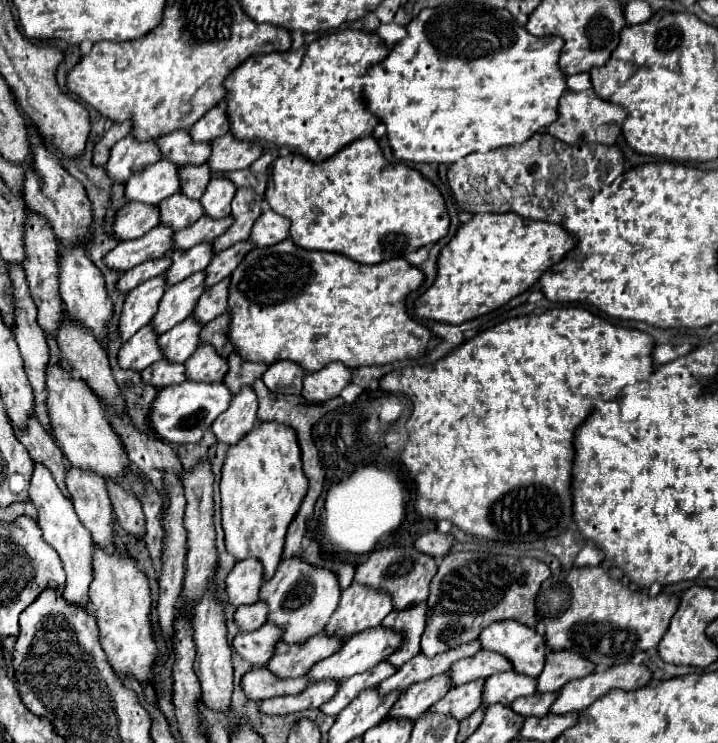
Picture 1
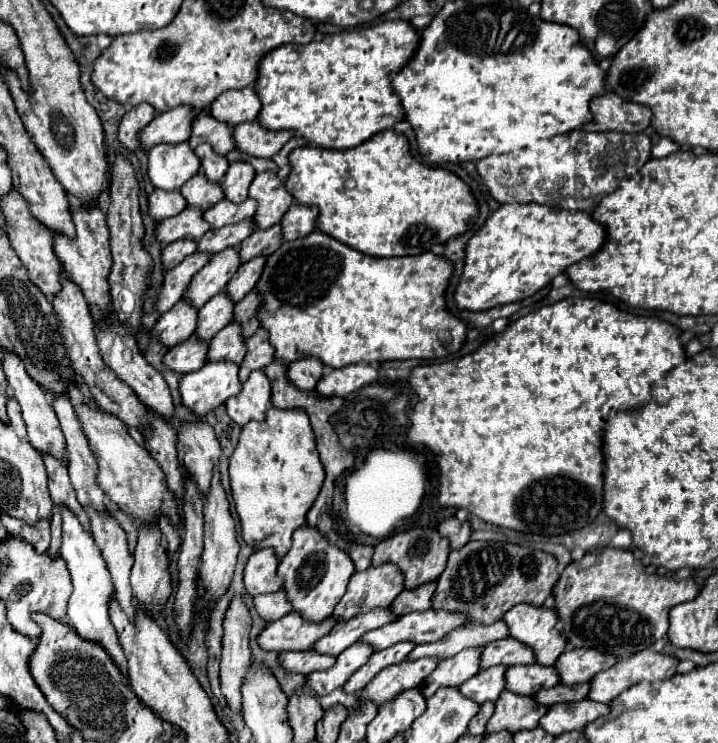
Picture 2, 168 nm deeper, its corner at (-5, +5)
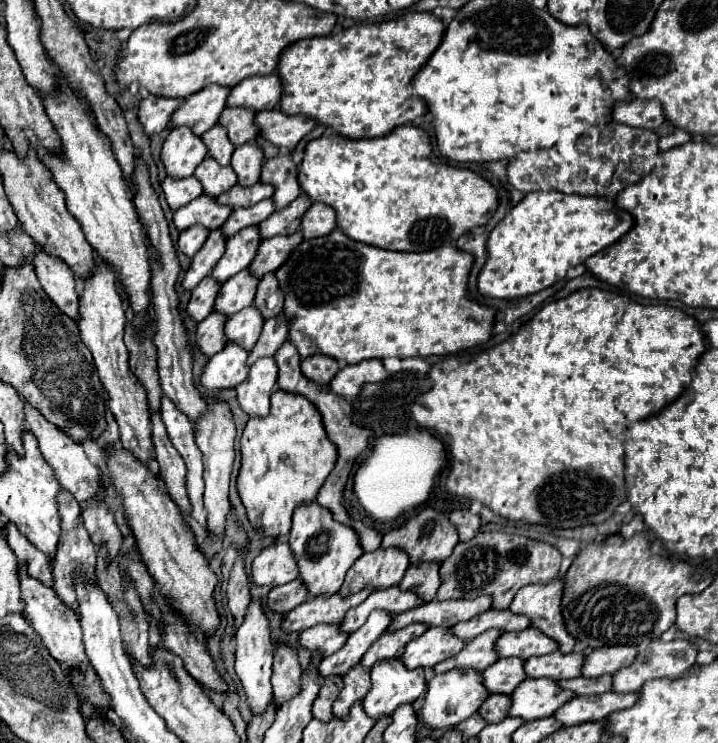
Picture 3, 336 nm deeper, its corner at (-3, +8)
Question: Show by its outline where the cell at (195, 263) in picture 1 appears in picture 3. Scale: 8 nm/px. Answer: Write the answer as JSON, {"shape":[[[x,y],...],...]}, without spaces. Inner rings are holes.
{"shape":[[[263,199],[251,207],[239,207],[237,211],[231,213],[231,217],[225,221],[225,225],[221,227],[225,231],[227,237],[233,237],[235,233],[239,233],[243,227],[249,225],[259,225],[263,219],[267,219],[271,213],[275,211],[275,203],[273,199]]]}

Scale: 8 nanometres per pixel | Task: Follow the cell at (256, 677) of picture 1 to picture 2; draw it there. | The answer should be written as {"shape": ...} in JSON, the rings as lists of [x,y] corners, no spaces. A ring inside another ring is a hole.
{"shape":[[[313,650],[307,652],[283,652],[279,656],[279,664],[283,670],[293,674],[311,674],[315,670],[327,670],[331,668],[335,658],[329,658],[325,654],[313,654]]]}

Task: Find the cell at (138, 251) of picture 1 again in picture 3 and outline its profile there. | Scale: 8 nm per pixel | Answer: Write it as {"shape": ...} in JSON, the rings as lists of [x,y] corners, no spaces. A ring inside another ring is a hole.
{"shape":[[[201,195],[193,199],[189,205],[177,209],[173,215],[173,223],[179,231],[197,223],[205,225],[207,229],[219,229],[225,223],[227,215],[231,213],[233,213],[233,207],[219,205],[217,199],[211,195]]]}

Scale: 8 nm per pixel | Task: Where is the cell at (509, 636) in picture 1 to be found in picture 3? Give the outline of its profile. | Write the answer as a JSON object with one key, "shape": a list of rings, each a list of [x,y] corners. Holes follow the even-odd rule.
{"shape":[[[553,579],[549,583],[531,583],[517,591],[511,611],[527,615],[533,621],[533,627],[555,639],[563,653],[571,653],[575,647],[575,637],[567,633],[563,615],[561,615],[561,597],[563,597],[563,579]]]}

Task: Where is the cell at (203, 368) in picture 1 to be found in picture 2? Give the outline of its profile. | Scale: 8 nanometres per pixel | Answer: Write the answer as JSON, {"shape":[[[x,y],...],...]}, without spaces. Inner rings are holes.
{"shape":[[[233,322],[223,330],[219,330],[219,334],[209,342],[207,350],[209,362],[233,362],[239,366],[243,356],[245,356],[245,344],[241,332],[237,330],[237,326],[233,326]]]}

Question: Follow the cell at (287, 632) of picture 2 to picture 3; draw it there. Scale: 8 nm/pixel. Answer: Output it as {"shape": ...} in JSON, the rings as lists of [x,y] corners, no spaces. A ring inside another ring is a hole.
{"shape":[[[367,587],[355,595],[349,595],[349,597],[341,597],[339,593],[333,593],[333,595],[321,595],[321,597],[309,599],[307,603],[297,605],[291,613],[285,615],[283,629],[287,633],[293,633],[293,631],[309,629],[319,623],[339,623],[345,617],[345,613],[351,607],[365,601],[369,597],[369,593],[373,593],[371,587]]]}

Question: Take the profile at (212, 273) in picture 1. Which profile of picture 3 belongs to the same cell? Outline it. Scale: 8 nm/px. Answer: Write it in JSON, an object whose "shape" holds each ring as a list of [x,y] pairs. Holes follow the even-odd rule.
{"shape":[[[299,195],[291,205],[283,207],[283,209],[277,209],[271,217],[267,217],[259,225],[261,237],[269,239],[269,237],[275,237],[275,235],[293,235],[299,229],[301,219],[303,219],[305,211],[311,207],[311,203],[313,201],[309,197]]]}

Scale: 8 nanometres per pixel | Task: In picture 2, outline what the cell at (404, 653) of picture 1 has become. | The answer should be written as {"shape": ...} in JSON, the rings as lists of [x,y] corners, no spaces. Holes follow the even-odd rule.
{"shape":[[[429,582],[425,586],[419,586],[417,590],[403,590],[389,608],[395,616],[405,616],[409,612],[421,612],[431,608],[431,596],[435,592],[435,582]]]}

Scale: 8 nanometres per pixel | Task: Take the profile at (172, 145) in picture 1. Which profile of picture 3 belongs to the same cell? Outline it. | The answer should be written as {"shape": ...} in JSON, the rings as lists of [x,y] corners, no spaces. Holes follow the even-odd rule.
{"shape":[[[227,107],[219,117],[219,123],[227,127],[231,143],[243,145],[255,141],[259,135],[259,127],[255,125],[255,115],[257,115],[255,109],[251,111],[247,107]]]}

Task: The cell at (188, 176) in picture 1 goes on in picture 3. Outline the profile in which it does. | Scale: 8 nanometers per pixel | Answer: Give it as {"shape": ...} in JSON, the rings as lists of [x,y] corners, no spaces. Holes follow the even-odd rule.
{"shape":[[[221,125],[211,127],[211,129],[203,135],[203,141],[205,141],[207,149],[209,149],[209,155],[211,155],[219,165],[229,165],[231,155],[233,155],[233,151],[235,151],[235,145],[229,141],[225,127],[221,127]]]}

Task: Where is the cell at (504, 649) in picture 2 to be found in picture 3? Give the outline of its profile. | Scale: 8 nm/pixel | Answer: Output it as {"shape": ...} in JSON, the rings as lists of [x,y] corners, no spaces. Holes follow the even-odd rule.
{"shape":[[[533,627],[519,631],[519,633],[503,633],[497,643],[499,657],[529,659],[533,655],[553,653],[557,649],[559,649],[559,643],[555,643],[551,637],[547,637],[545,633],[541,633],[539,629],[533,629]],[[539,649],[543,649],[543,651],[539,651]]]}

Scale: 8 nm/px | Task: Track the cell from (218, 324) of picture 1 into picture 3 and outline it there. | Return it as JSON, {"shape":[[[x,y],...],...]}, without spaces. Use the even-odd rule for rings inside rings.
{"shape":[[[267,273],[261,279],[257,297],[255,297],[255,307],[259,307],[259,311],[265,319],[275,317],[283,311],[283,293],[279,289],[279,281],[277,281],[275,273]]]}

